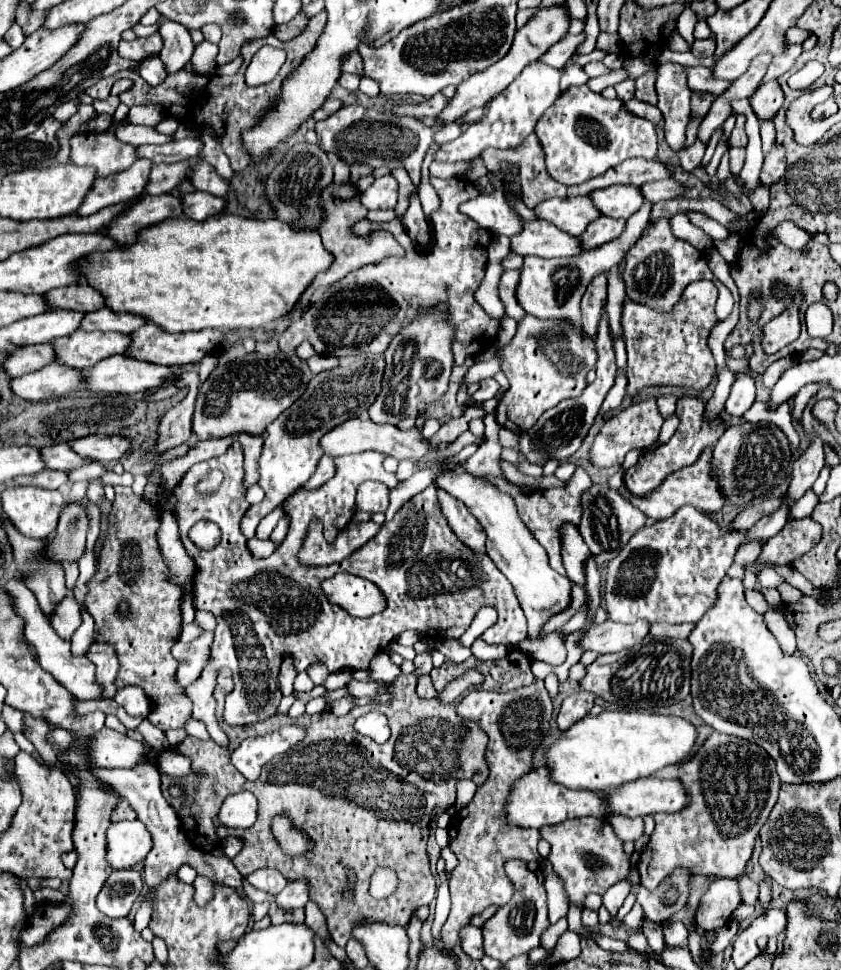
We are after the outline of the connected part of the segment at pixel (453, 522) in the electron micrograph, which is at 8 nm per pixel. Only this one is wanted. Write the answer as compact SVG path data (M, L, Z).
M438 491L438 499L440 499L442 513L448 519L448 525L452 527L452 531L458 535L458 539L472 551L484 553L486 551L486 533L484 533L482 525L478 525L478 521L468 513L466 505L444 491Z

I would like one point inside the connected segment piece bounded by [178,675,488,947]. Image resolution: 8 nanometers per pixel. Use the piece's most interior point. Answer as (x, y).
(333, 785)

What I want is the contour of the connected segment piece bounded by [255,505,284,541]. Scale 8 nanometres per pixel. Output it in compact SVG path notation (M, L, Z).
M282 505L278 507L278 509L274 509L272 513L268 513L264 519L261 520L257 529L256 529L256 537L266 541L270 539L270 533L272 533L272 529L276 527L276 523L282 519Z

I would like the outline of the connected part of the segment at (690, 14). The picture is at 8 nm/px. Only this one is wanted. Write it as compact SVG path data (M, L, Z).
M684 5L684 11L682 11L682 15L678 17L678 23L676 23L676 27L678 27L678 31L680 31L680 35L688 41L688 43L692 43L694 41L694 37L692 37L692 31L694 31L694 25L696 25L696 21L698 21L698 17L694 17L694 11L690 9L690 5Z

